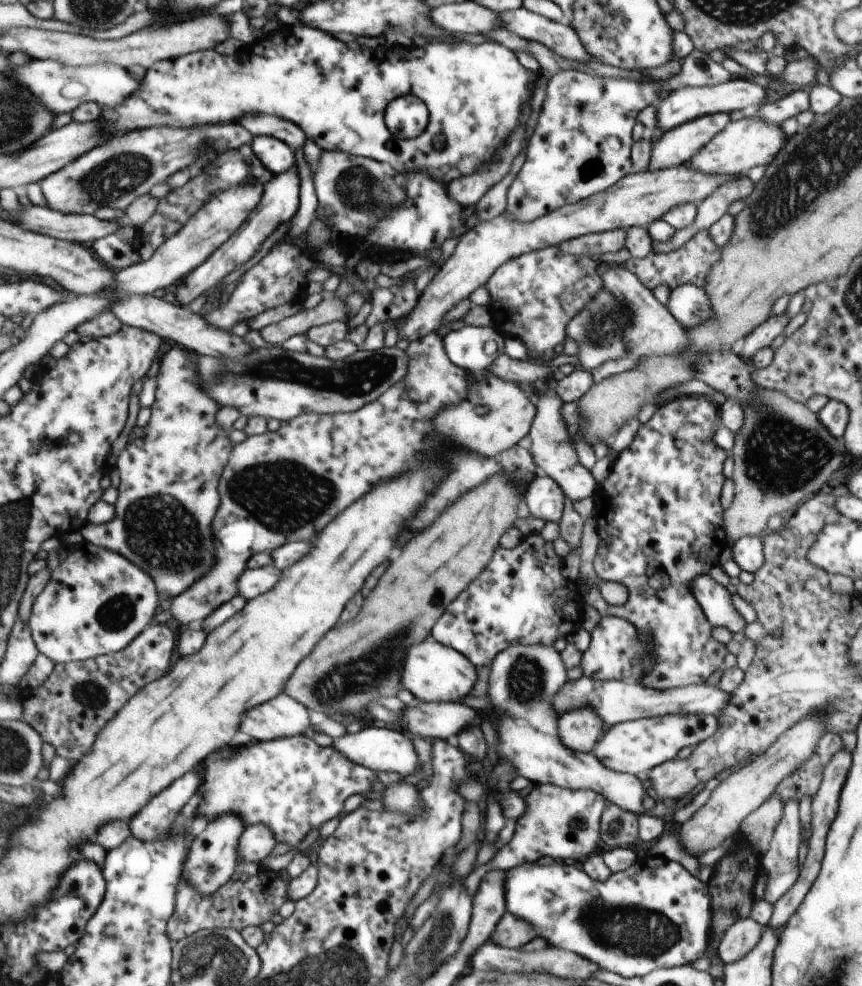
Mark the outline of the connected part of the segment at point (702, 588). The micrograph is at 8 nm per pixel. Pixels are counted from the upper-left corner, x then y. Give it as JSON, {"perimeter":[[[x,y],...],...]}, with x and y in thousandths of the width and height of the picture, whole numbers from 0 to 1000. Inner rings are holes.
{"perimeter":[[[821,582],[811,583],[805,586],[802,598],[825,637],[838,635],[848,643],[862,639],[864,631],[860,623],[850,617],[846,600],[833,589],[827,588]]]}

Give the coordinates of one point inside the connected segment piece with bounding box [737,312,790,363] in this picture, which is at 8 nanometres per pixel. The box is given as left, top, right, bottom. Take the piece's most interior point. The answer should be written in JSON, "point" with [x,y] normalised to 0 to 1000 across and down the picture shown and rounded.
{"point":[883,341]}

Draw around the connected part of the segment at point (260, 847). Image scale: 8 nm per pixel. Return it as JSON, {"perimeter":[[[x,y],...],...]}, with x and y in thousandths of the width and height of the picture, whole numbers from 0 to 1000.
{"perimeter":[[[306,836],[291,837],[284,841],[276,858],[276,870],[300,876],[321,858],[318,844]]]}

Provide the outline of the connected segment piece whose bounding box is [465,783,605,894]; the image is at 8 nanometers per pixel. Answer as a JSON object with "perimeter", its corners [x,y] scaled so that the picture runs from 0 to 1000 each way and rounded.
{"perimeter":[[[637,794],[618,797],[615,803],[607,808],[608,825],[596,834],[596,843],[588,854],[588,860],[581,860],[570,870],[567,876],[563,876],[560,880],[553,880],[539,890],[542,901],[546,901],[546,907],[551,905],[558,892],[558,886],[565,880],[590,882],[593,878],[600,878],[607,874],[672,872],[681,869],[681,866],[688,864],[690,854],[696,849],[695,828],[698,828],[702,819],[700,808],[698,804],[683,800],[654,800]]]}

